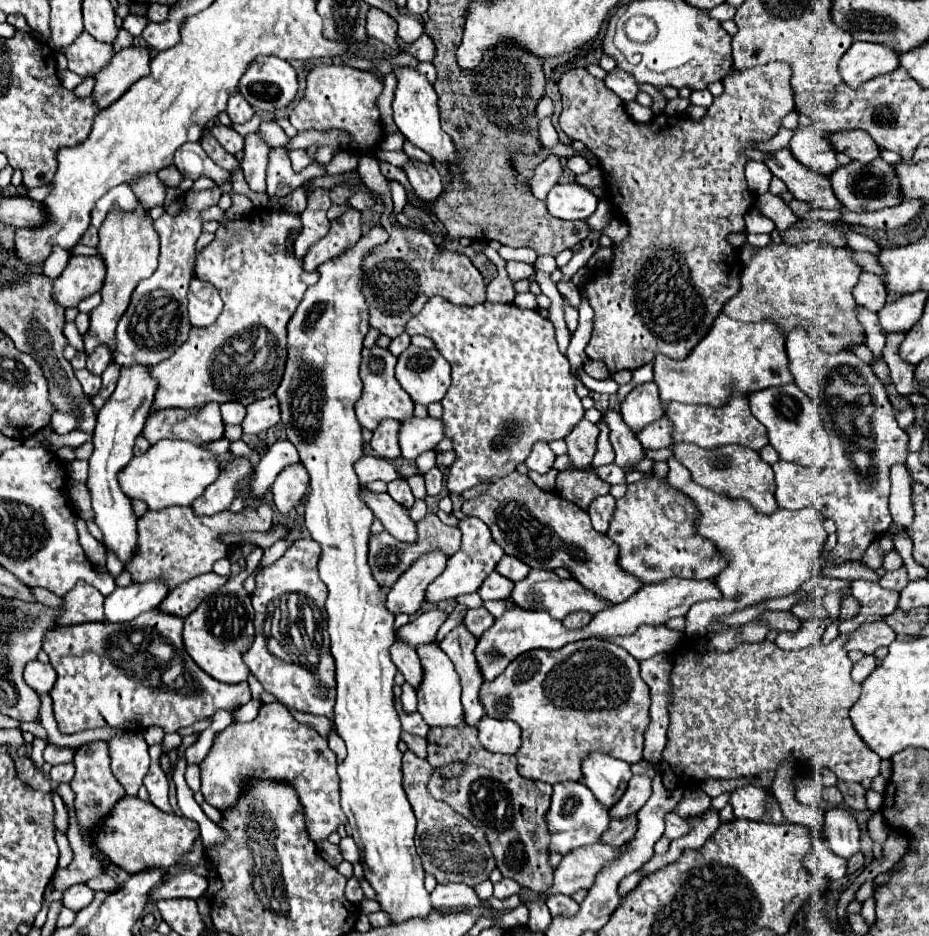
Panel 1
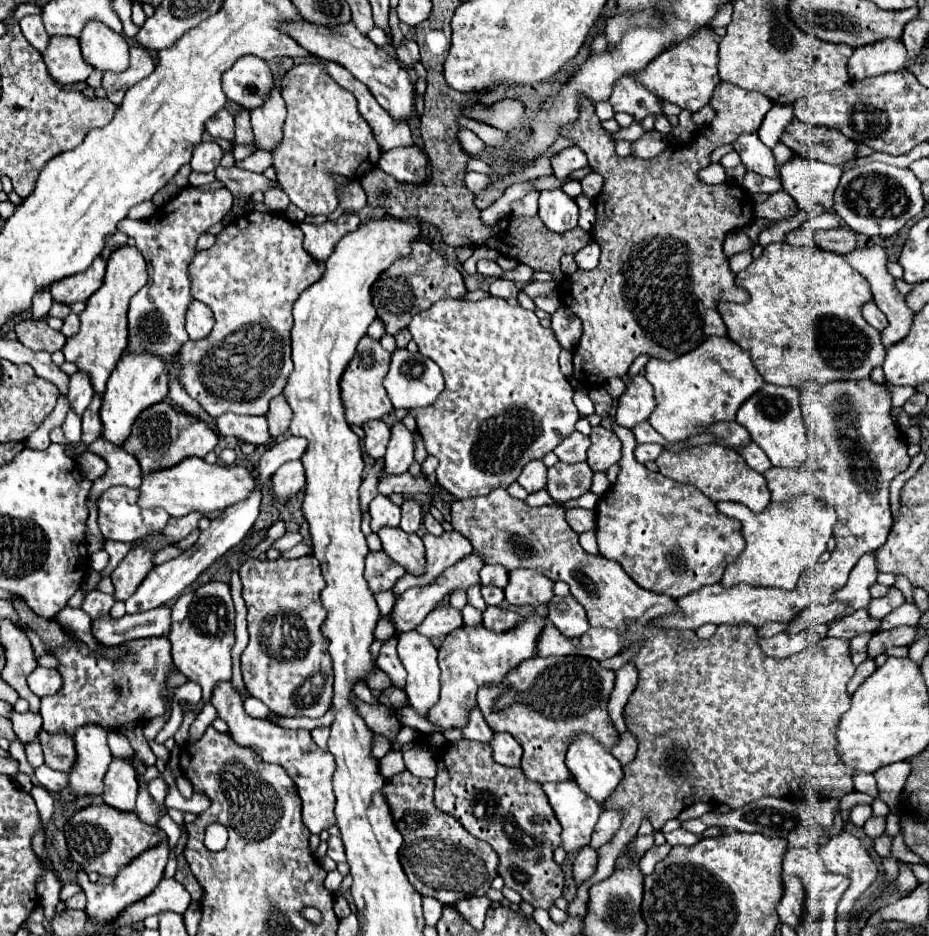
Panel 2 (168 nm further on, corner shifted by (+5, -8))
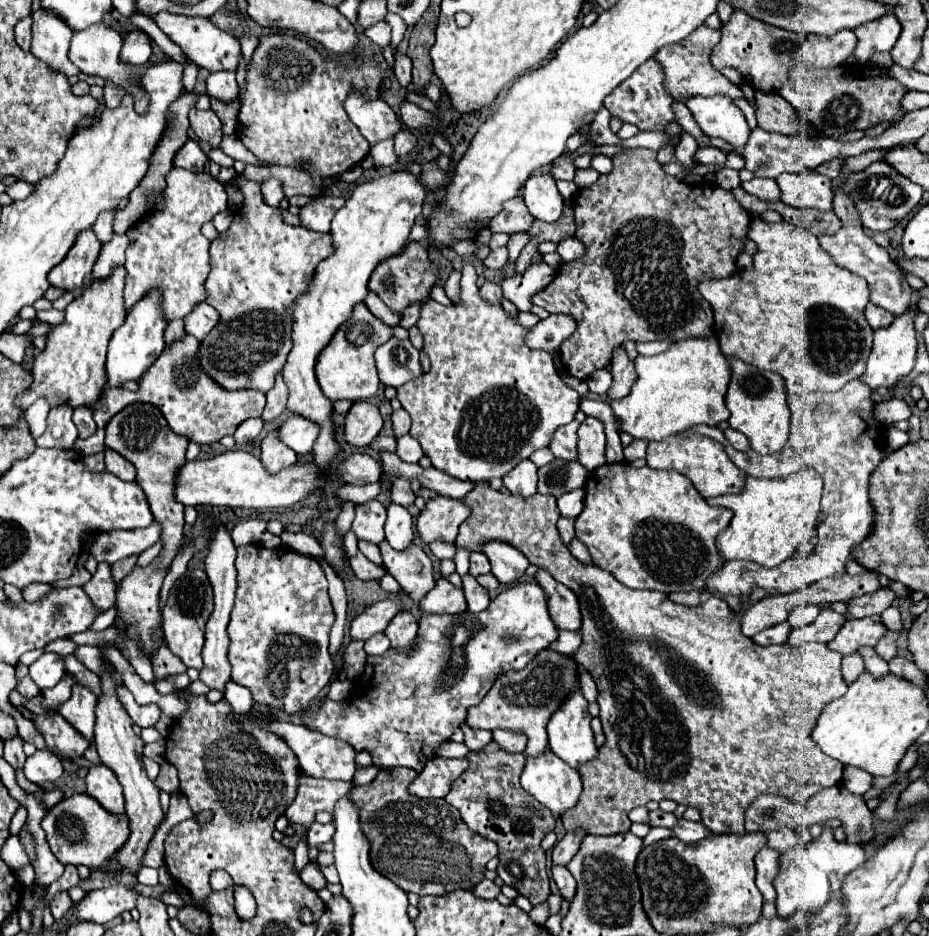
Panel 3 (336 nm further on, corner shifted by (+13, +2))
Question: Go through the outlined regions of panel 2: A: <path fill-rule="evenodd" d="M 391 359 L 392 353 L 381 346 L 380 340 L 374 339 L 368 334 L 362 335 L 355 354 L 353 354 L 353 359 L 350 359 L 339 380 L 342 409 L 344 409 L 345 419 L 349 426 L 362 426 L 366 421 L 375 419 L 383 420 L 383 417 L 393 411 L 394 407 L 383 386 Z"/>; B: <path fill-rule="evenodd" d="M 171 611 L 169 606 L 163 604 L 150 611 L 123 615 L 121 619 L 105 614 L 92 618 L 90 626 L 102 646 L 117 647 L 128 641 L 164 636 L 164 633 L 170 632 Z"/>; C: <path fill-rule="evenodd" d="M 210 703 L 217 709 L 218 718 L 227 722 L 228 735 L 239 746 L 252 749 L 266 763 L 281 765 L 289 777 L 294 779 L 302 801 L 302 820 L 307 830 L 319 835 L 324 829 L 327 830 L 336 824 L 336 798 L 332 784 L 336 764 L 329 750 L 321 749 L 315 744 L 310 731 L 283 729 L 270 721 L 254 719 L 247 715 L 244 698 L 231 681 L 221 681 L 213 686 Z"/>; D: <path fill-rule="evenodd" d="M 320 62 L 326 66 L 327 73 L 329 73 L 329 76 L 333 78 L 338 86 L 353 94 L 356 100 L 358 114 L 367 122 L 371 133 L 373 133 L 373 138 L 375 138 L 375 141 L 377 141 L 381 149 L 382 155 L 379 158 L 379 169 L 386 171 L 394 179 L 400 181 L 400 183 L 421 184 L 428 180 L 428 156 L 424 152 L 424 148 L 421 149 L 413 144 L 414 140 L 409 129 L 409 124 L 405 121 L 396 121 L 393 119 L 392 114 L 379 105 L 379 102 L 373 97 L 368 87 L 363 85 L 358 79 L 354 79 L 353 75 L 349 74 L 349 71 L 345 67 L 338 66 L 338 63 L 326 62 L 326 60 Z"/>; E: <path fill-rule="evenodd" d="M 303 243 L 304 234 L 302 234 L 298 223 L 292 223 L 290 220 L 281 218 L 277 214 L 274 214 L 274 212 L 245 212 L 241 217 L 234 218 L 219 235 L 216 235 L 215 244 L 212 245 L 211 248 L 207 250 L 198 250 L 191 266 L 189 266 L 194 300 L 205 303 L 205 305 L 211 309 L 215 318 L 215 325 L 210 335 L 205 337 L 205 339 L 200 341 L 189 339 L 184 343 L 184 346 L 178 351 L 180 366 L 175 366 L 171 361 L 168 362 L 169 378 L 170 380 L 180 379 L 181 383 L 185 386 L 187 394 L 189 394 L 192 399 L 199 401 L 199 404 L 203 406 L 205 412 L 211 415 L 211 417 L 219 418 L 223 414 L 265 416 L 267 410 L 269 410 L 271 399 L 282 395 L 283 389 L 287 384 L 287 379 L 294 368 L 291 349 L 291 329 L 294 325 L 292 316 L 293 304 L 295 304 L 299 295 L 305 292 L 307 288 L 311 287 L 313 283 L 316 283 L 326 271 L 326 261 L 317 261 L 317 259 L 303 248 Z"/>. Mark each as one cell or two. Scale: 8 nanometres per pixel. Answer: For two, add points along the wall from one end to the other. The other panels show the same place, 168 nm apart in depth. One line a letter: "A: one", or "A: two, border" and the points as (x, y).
A: one
B: one
C: one
D: two, border (413, 145), (396, 146), (382, 152)
E: one

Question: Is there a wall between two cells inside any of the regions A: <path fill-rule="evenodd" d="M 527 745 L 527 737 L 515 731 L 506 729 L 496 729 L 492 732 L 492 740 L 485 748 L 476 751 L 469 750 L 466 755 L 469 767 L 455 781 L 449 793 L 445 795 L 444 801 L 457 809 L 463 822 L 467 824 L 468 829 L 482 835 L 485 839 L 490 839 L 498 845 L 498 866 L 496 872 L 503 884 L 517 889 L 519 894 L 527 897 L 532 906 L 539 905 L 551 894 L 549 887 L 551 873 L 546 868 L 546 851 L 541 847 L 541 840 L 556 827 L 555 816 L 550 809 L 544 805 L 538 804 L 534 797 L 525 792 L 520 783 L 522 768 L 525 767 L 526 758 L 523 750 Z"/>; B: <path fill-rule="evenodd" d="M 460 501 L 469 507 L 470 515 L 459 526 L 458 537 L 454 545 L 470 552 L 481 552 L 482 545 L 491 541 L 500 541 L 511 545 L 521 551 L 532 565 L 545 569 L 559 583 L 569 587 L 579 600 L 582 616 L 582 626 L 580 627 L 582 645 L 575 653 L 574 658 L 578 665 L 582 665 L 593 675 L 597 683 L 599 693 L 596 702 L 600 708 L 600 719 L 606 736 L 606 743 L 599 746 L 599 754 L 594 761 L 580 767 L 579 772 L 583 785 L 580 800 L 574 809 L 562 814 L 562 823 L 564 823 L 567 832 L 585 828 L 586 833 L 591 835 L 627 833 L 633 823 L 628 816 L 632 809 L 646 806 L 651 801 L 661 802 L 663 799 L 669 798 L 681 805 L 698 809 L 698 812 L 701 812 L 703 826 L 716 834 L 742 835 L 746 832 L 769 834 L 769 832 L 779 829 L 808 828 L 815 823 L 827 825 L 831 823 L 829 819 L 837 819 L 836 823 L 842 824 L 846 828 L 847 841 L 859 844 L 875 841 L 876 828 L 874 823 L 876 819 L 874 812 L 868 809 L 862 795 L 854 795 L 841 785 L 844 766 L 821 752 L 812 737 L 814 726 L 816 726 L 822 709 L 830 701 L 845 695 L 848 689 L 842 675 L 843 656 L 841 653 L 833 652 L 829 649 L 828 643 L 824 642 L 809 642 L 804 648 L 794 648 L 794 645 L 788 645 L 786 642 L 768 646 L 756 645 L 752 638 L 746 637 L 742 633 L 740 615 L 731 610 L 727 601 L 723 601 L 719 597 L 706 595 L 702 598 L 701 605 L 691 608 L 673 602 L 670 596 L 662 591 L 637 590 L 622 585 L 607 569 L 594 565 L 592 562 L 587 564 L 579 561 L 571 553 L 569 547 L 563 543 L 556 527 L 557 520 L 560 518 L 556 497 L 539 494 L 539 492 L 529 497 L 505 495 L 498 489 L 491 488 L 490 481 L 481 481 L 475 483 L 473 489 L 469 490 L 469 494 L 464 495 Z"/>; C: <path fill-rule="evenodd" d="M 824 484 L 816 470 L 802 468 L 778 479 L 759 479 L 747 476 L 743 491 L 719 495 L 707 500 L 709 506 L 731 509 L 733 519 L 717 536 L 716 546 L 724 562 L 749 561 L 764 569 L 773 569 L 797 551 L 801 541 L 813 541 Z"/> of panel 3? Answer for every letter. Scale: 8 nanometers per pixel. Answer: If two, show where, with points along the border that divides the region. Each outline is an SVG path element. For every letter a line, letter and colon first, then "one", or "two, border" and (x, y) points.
A: two, border (491, 740), (507, 752), (522, 753)
B: two, border (840, 785), (821, 788), (803, 803), (780, 794), (761, 793), (743, 812), (745, 832)
C: one

